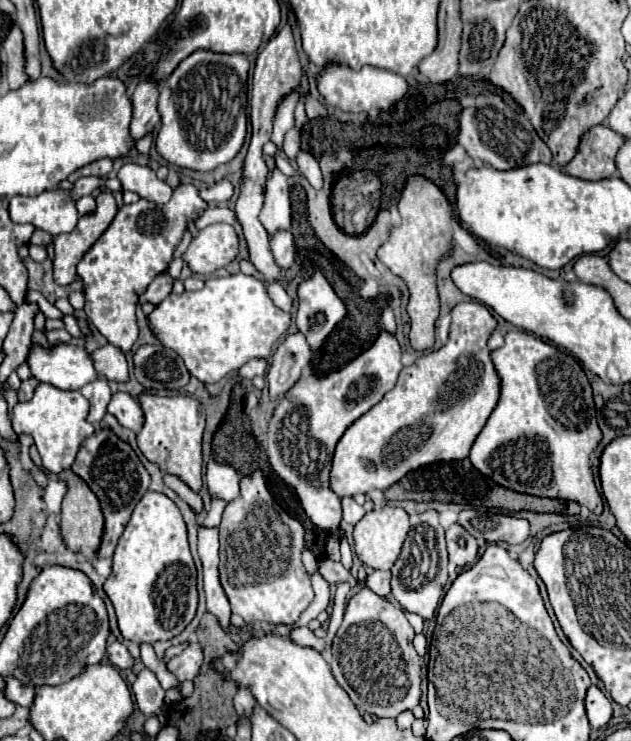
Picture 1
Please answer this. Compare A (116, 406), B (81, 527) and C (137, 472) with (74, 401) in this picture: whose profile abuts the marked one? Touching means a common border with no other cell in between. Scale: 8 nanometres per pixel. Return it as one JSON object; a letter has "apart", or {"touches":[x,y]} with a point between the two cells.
{"A":"apart","B":{"touches":[59,473]},"C":{"touches":[81,446]}}

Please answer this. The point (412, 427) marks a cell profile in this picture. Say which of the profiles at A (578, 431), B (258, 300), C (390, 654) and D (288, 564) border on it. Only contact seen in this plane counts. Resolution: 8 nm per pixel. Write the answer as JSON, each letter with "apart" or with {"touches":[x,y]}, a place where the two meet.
{"A":{"touches":[494,406]},"B":"apart","C":"apart","D":"apart"}

